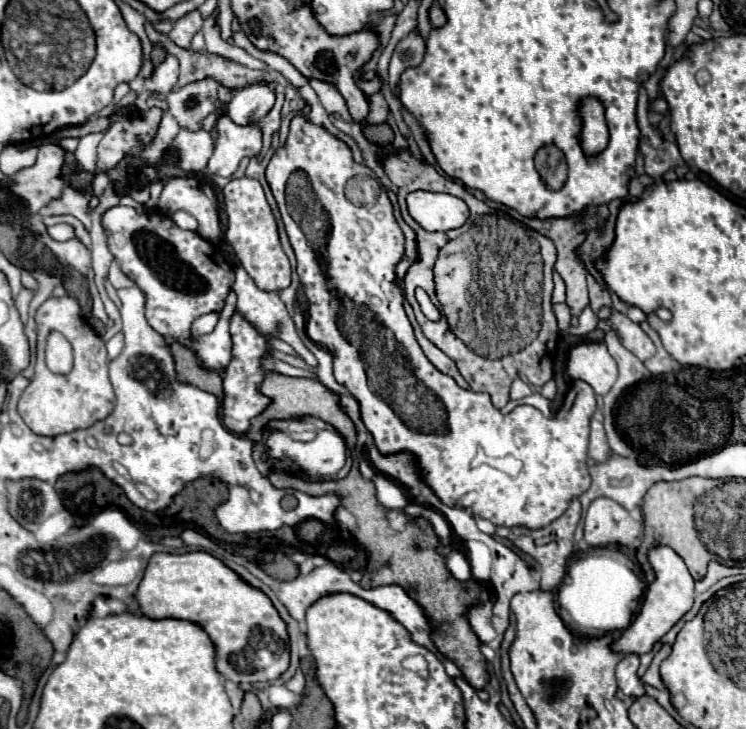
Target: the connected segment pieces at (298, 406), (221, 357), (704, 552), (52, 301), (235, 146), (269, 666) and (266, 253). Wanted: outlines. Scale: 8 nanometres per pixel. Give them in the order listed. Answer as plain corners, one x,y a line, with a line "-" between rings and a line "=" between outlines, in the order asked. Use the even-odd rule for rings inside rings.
267,372
265,382
261,386
261,392
265,396
273,398
273,406
269,406
269,410
265,410
265,414
261,414
253,420
249,434
245,434
247,440
261,442
263,430
269,428
271,420
291,420
291,418
303,418
303,416
319,416
323,422
331,424
343,438
357,438
355,424
347,416
347,412
343,410
343,406
339,402
339,394
329,390
323,382
319,382
315,378
291,378
291,376
283,376
277,372
=
231,289
227,294
225,306
221,310
219,322
211,334
193,338
189,346
197,352
201,364
205,368
213,370
223,370
231,362
231,350
233,350
233,340
229,332
229,320
237,308
237,294
=
685,478
685,480
677,480
677,482
655,482
645,498
643,498
643,520
645,520
645,536
643,536
643,544
637,550
637,560
647,576
647,580
651,582
651,570
647,566
649,562
649,550
653,546
671,546
687,564
689,572
693,574
695,580
699,580
705,574
707,562
711,558
715,558
713,552
709,552
709,548
701,542
701,536
695,528
695,504
697,498
707,494
713,488
719,488
721,482
719,480
711,480
711,478
=
49,298
37,310
37,366
35,376
21,394
19,414
25,424
41,436
57,436
63,432
73,432
77,428
91,426
93,422
105,418
115,406
115,394
107,376
107,352
103,340
95,330
81,320
79,304
75,298
-
49,330
59,330
73,346
75,364
65,376
49,372
45,366
45,338
=
223,112
217,118
217,142
205,172
219,176
233,176
239,168
239,162
246,157
257,156
262,144
262,133
257,123
239,126
229,118
227,112
=
203,550
187,552
187,554
167,554
167,552
165,552
165,554
153,554
151,560
149,560
149,564
147,564
147,568
145,568
145,574
143,574
141,582
139,582
139,588
137,588
135,598
139,600
141,612
143,612
145,616
149,616
149,618
183,618
183,620
197,622
197,624
211,636
211,640
213,640
213,644
215,644
215,652
217,652
217,670
219,670
225,678
233,680
235,684
273,682
273,680
277,680
277,678
289,668
289,632
287,632
287,624
285,624
285,620
279,616
279,612
275,610
275,606
273,606
273,602
269,600
269,596
267,596
263,590
259,590
259,588
251,586
249,582
245,582
245,580
243,580
237,572
233,572
225,562
221,562
219,558
215,558
215,556
211,556
211,554
203,552
=
247,176
231,180
223,194
223,206
227,212
227,228
223,236
231,244
235,256
249,272
249,276
253,276
257,286
263,290
283,290
291,284
291,262
281,248
275,216
267,204
269,202
265,200
265,192
259,180

